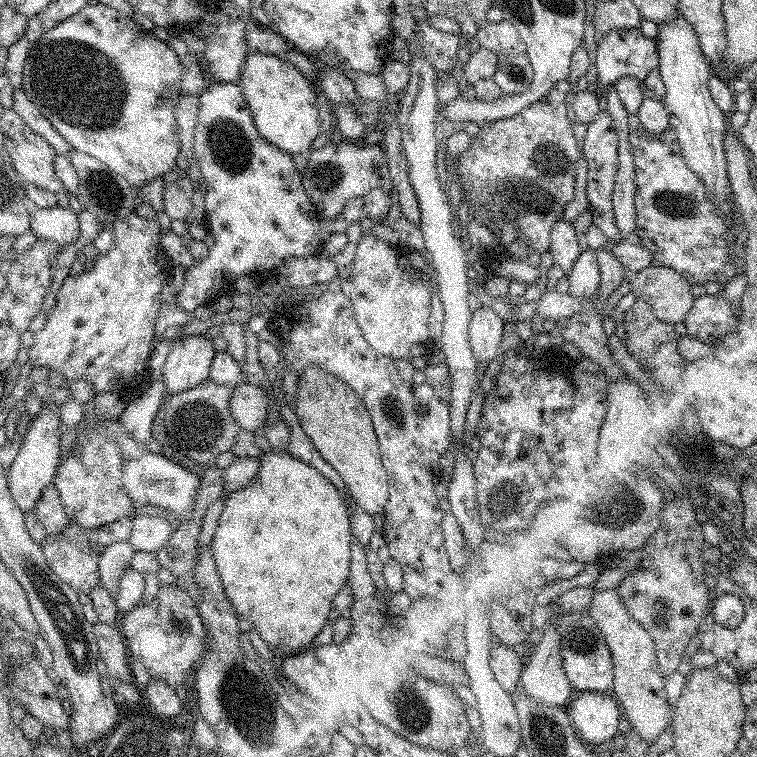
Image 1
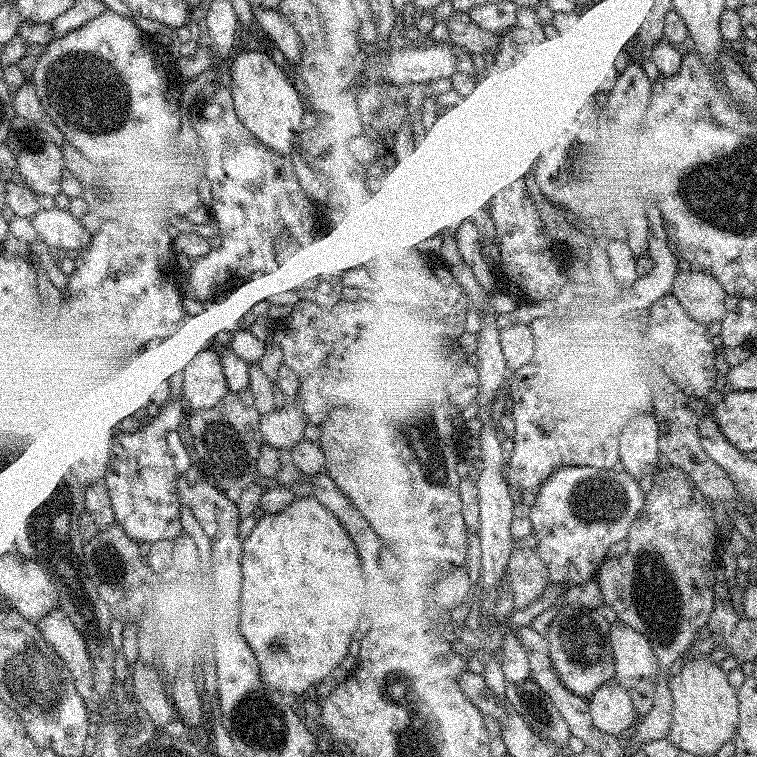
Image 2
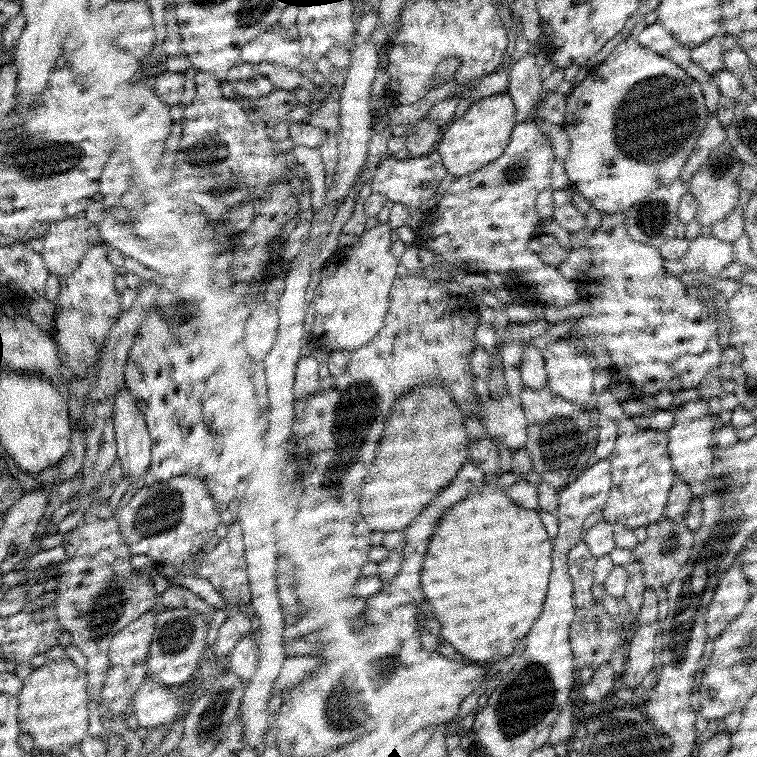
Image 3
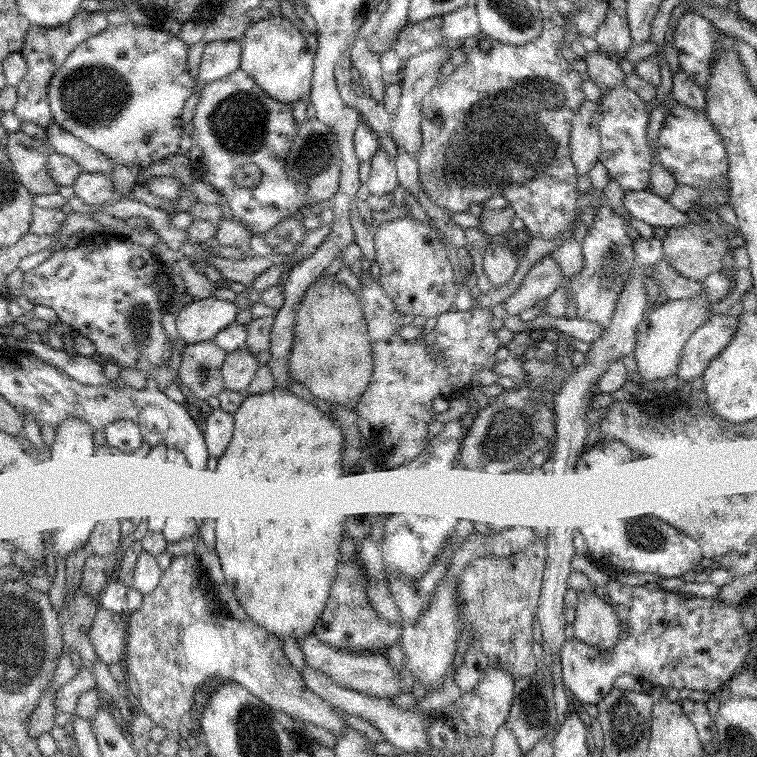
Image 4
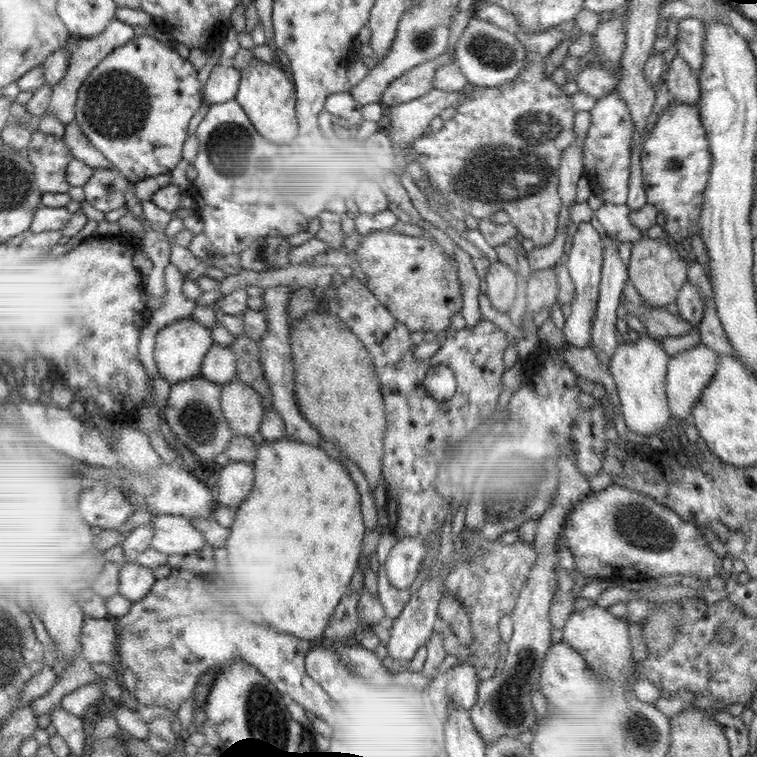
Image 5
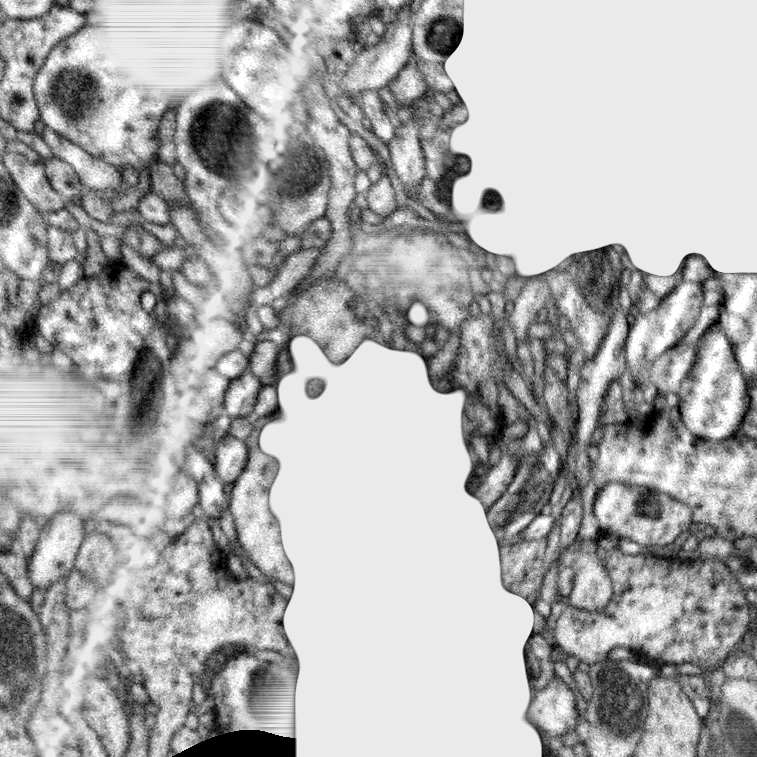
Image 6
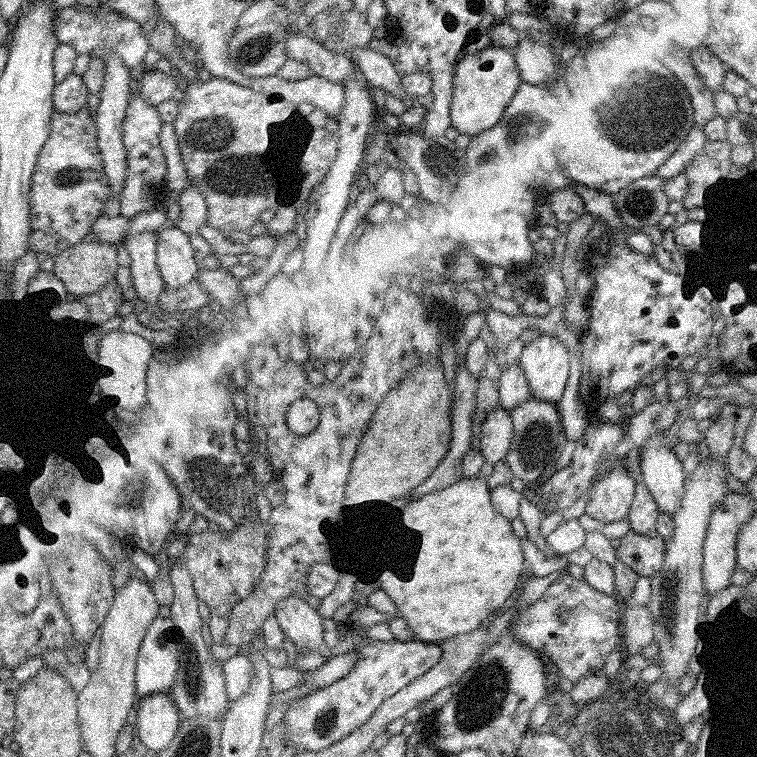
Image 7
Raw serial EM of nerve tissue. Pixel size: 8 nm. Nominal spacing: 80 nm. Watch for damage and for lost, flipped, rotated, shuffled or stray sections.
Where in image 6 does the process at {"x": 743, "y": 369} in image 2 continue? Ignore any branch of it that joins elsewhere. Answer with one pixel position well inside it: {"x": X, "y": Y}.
{"x": 665, "y": 375}

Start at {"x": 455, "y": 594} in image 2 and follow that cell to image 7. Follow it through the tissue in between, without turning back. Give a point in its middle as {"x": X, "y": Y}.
{"x": 302, "y": 625}

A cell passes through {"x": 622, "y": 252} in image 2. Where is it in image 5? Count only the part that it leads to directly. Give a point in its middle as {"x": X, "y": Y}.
{"x": 584, "y": 264}

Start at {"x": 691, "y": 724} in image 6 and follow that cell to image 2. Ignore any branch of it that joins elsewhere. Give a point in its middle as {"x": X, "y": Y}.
{"x": 705, "y": 716}

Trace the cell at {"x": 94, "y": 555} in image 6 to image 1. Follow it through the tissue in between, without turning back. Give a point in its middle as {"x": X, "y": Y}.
{"x": 50, "y": 512}

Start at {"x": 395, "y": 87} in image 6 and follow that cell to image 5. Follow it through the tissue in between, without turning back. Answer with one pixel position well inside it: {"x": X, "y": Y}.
{"x": 416, "y": 82}

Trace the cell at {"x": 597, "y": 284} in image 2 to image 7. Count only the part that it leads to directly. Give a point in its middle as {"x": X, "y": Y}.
{"x": 193, "y": 216}

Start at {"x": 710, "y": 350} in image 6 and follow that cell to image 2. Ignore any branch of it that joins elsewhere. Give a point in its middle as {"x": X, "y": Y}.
{"x": 753, "y": 417}

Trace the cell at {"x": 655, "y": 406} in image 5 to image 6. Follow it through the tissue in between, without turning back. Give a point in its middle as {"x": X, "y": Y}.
{"x": 675, "y": 314}

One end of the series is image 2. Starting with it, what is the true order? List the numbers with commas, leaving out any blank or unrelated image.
2, 3, 1, 7, 5, 4, 6

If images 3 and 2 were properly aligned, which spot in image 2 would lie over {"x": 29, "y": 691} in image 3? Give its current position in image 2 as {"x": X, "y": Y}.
{"x": 728, "y": 701}

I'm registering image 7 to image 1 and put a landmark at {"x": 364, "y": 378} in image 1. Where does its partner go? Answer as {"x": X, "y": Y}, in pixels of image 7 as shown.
{"x": 372, "y": 390}

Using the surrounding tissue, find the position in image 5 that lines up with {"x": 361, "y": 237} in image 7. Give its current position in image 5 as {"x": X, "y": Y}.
{"x": 415, "y": 237}

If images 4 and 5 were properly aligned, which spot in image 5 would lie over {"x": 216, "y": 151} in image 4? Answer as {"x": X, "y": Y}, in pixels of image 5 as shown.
{"x": 205, "y": 170}

